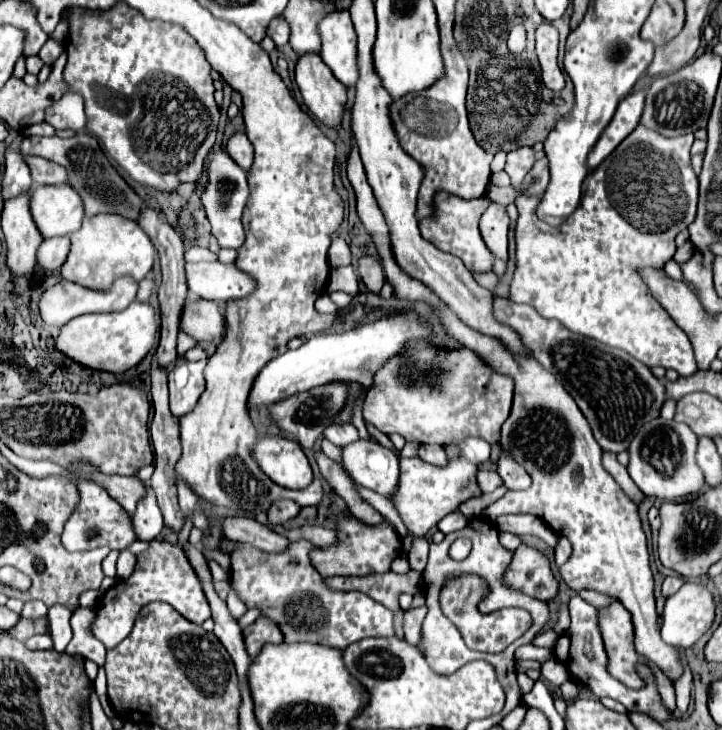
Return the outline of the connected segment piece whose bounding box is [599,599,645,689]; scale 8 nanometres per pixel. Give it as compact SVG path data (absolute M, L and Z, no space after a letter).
M615 599L609 607L599 609L599 629L609 655L609 673L627 687L639 689L645 685L635 665L645 663L633 647L633 623L629 611Z

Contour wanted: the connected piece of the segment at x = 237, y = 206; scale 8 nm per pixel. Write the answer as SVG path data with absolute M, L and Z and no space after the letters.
M213 149L211 151L211 163L209 163L209 185L205 187L203 193L203 207L207 211L209 223L211 223L211 233L219 241L221 247L229 249L239 249L245 241L245 229L241 225L243 209L249 201L249 183L245 171L231 161L231 157L223 149Z

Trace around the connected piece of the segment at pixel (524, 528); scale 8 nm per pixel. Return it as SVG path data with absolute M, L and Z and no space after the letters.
M501 515L495 521L495 525L500 532L509 532L513 535L535 535L552 548L555 548L559 541L559 537L545 523L541 523L537 517L531 517L531 515Z

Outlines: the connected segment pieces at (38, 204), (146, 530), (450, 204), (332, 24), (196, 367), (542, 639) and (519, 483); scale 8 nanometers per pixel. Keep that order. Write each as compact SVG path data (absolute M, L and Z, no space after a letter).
M41 185L31 193L31 215L47 239L77 231L85 217L85 207L71 185Z
M145 487L145 489L147 489L147 493L137 503L137 511L133 515L133 527L135 527L137 539L151 541L161 533L165 523L163 523L161 509L157 505L157 497L155 497L153 489L151 487Z
M437 191L433 197L433 213L419 221L419 231L423 239L433 243L437 249L457 255L469 271L491 271L493 255L489 253L489 247L485 245L481 231L479 231L479 219L489 207L489 199L461 199L455 195L449 195L445 191Z
M349 11L331 13L319 23L323 41L321 59L345 87L355 87L359 81L357 69L357 35L349 19Z
M179 359L175 369L169 371L169 399L171 399L171 413L181 417L197 405L201 393L205 391L205 375L203 369L207 359L201 361L185 361Z
M545 629L545 631L541 631L531 643L537 645L537 647L549 647L549 649L553 649L553 645L555 645L557 639L559 639L557 633L553 633L551 629Z
M501 455L499 457L499 467L497 467L499 477L503 479L503 485L509 491L519 491L519 489L527 489L531 485L531 477L525 473L525 469L521 465L517 465L511 457Z

